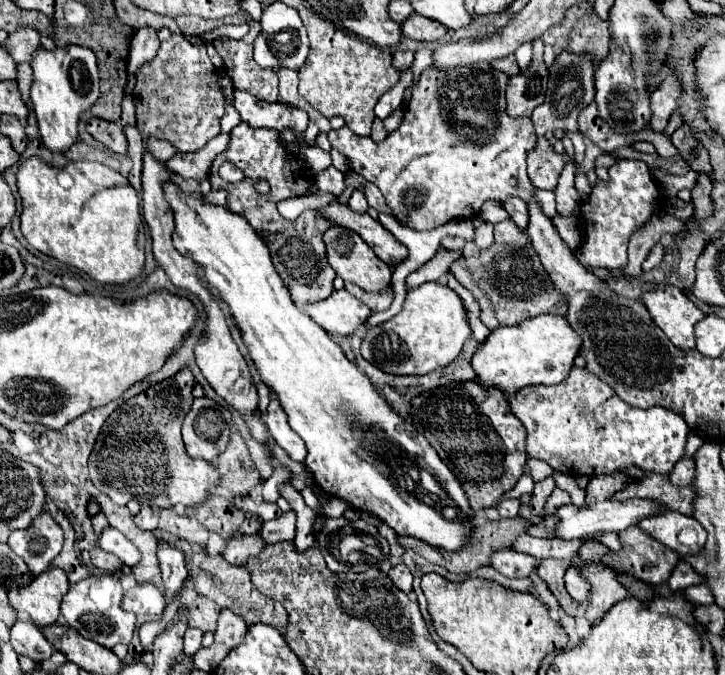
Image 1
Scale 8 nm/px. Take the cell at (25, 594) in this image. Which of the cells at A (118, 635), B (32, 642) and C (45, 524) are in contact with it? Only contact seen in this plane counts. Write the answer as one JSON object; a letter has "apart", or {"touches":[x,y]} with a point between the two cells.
{"A":{"touches":[62,599]},"B":{"touches":[32,621]},"C":{"touches":[43,571]}}

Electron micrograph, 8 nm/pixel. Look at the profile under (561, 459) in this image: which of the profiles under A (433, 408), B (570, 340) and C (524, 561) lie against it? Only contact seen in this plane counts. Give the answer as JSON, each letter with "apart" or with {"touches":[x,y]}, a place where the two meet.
{"A":{"touches":[522,424]},"B":{"touches":[543,384]},"C":"apart"}

